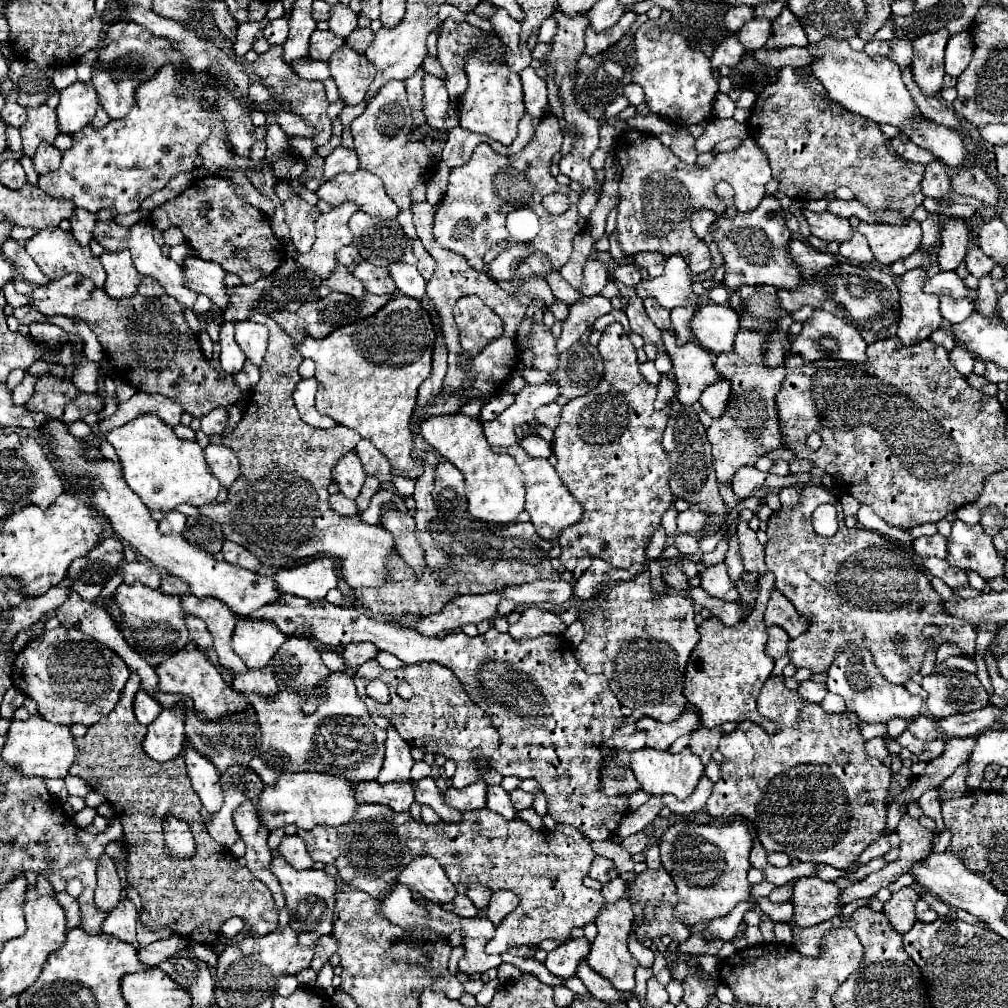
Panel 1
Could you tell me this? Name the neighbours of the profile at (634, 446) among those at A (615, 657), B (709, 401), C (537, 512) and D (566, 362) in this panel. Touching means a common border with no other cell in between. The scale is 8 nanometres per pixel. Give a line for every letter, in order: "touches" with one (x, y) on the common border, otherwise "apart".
A: touches (651, 584)
B: apart
C: touches (573, 497)
D: touches (600, 379)

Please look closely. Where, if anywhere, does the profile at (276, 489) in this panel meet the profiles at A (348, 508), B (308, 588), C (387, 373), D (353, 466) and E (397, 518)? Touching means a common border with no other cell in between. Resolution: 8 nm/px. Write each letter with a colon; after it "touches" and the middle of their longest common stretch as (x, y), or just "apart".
A: touches (338, 512)
B: touches (332, 558)
C: touches (351, 428)
D: touches (336, 463)
E: touches (391, 536)

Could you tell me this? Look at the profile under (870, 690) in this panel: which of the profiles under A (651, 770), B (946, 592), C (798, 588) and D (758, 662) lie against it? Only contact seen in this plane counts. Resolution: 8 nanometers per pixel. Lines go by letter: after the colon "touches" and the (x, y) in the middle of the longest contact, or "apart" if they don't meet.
A: apart
B: apart
C: touches (871, 659)
D: apart

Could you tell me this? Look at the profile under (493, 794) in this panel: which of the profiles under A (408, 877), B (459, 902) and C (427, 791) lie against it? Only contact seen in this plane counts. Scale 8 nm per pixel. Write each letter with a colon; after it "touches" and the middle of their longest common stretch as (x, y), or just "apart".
A: apart
B: apart
C: apart

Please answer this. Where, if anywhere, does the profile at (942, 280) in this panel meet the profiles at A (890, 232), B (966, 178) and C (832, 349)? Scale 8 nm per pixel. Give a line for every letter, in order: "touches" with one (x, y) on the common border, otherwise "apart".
A: apart
B: apart
C: apart

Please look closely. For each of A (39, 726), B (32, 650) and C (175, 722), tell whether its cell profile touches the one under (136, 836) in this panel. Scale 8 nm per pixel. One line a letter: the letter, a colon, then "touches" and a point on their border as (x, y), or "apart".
A: touches (76, 755)
B: touches (115, 704)
C: touches (150, 756)

